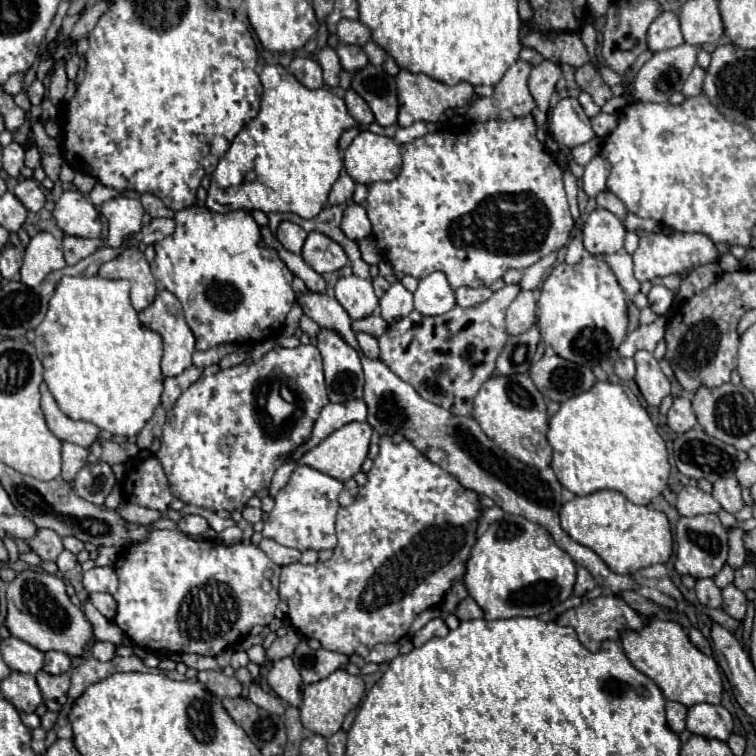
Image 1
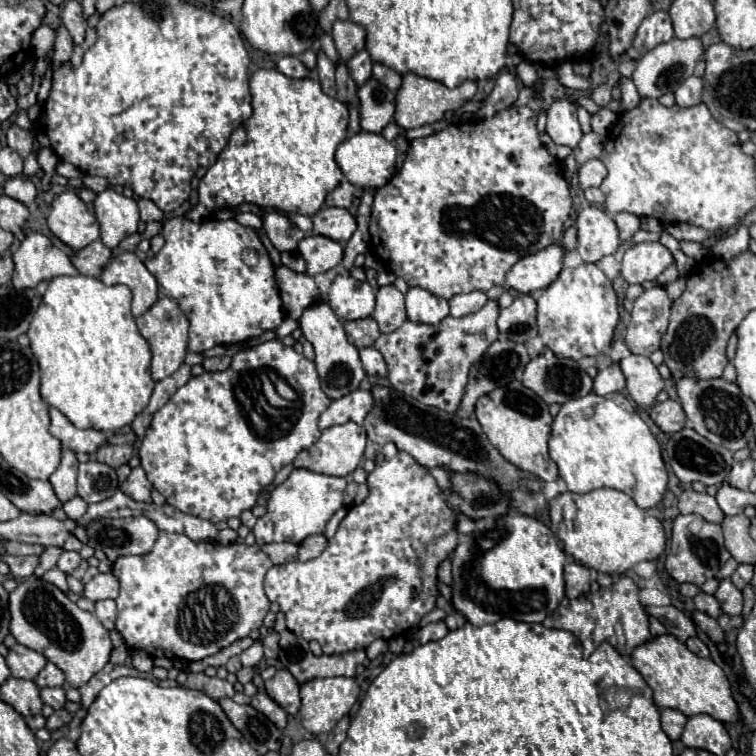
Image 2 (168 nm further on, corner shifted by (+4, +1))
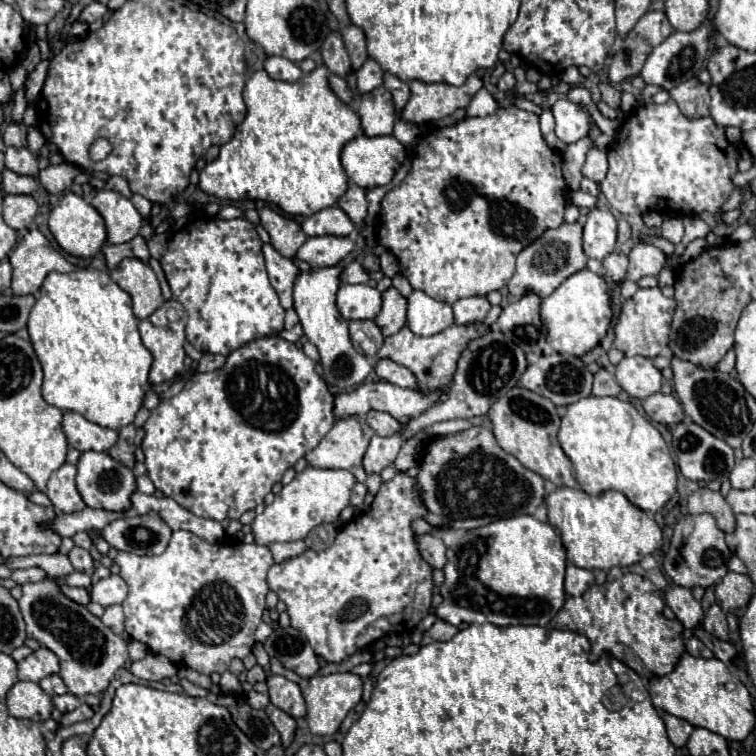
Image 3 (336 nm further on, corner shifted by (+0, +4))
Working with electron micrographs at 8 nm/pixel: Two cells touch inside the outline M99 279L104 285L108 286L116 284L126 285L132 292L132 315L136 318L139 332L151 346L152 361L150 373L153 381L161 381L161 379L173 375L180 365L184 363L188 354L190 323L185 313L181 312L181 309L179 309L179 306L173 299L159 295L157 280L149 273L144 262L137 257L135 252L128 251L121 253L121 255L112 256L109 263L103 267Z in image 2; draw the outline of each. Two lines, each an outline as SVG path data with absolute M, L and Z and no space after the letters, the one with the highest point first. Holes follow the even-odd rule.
M128 251L112 256L103 267L99 279L104 285L123 284L129 287L132 292L131 312L134 318L148 311L158 301L157 280L135 252Z
M159 295L158 301L155 301L148 311L136 317L136 325L143 338L151 346L152 361L150 373L153 381L161 381L161 379L173 375L180 365L184 363L188 354L190 323L185 313L181 312L181 309L179 309L173 299Z

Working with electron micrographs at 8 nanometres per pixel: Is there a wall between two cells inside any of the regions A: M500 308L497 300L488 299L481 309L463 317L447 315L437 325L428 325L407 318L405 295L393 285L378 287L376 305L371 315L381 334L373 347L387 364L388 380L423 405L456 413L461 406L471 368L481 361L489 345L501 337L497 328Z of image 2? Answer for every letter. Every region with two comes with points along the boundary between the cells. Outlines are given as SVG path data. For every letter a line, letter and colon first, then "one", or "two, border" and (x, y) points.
A: two, border (407, 319), (395, 329), (382, 334)

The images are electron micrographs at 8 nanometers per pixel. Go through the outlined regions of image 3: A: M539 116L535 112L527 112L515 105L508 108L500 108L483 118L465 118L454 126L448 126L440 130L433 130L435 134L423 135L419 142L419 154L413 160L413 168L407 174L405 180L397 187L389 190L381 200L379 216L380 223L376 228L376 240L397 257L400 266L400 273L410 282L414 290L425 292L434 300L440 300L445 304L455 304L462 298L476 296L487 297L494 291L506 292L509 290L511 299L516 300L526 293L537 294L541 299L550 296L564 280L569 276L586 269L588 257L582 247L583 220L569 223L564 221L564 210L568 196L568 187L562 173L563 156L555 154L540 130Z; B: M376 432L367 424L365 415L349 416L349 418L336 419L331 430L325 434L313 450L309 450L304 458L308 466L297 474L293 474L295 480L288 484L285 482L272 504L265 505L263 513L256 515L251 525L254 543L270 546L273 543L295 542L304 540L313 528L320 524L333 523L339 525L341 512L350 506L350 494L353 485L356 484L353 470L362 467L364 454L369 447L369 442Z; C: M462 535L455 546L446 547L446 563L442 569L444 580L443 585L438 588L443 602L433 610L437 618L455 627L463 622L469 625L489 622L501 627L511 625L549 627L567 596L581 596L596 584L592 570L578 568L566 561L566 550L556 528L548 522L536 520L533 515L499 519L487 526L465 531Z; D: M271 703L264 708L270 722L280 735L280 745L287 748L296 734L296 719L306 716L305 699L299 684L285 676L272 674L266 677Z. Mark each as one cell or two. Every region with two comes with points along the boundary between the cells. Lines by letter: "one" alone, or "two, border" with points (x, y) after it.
A: two, border (563, 220), (557, 227), (545, 229), (515, 257), (515, 268), (504, 287), (505, 289)
B: two, border (308, 465), (330, 468), (352, 470)
C: two, border (567, 562), (563, 576), (563, 589), (567, 595)
D: two, border (271, 703), (283, 710), (295, 719)

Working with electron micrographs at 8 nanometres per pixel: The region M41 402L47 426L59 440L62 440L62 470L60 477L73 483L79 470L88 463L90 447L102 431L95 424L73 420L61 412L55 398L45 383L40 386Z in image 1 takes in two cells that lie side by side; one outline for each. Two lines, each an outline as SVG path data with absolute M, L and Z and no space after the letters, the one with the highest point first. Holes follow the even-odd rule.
M45 383L40 386L40 393L40 406L49 430L62 442L72 442L90 449L102 430L95 424L73 420L63 414Z
M62 442L62 470L60 477L68 483L73 483L79 470L88 463L90 449L72 442Z

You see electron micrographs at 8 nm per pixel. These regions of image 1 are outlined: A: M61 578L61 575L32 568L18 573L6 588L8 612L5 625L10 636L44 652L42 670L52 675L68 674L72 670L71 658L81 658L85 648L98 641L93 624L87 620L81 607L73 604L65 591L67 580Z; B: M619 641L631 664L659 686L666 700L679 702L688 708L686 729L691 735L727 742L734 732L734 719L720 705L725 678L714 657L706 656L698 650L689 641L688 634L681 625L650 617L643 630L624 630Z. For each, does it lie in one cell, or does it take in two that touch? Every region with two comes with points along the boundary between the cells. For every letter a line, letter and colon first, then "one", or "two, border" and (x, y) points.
A: two, border (44, 653), (49, 650), (62, 651), (70, 658)
B: two, border (719, 705), (701, 702), (692, 705), (688, 709)

